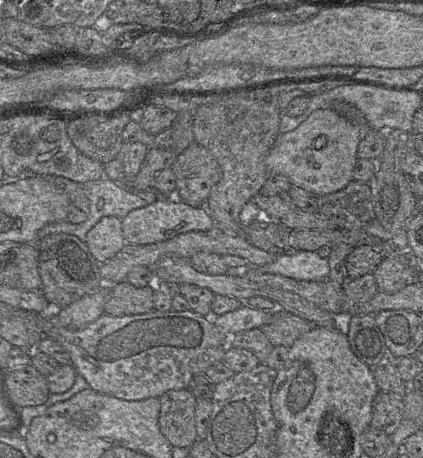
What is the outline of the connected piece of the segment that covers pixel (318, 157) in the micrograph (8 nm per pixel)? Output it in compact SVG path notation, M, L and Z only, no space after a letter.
M332 108L316 109L294 130L277 136L265 158L269 173L285 176L291 185L300 187L317 196L334 193L353 180L357 147L361 129Z

